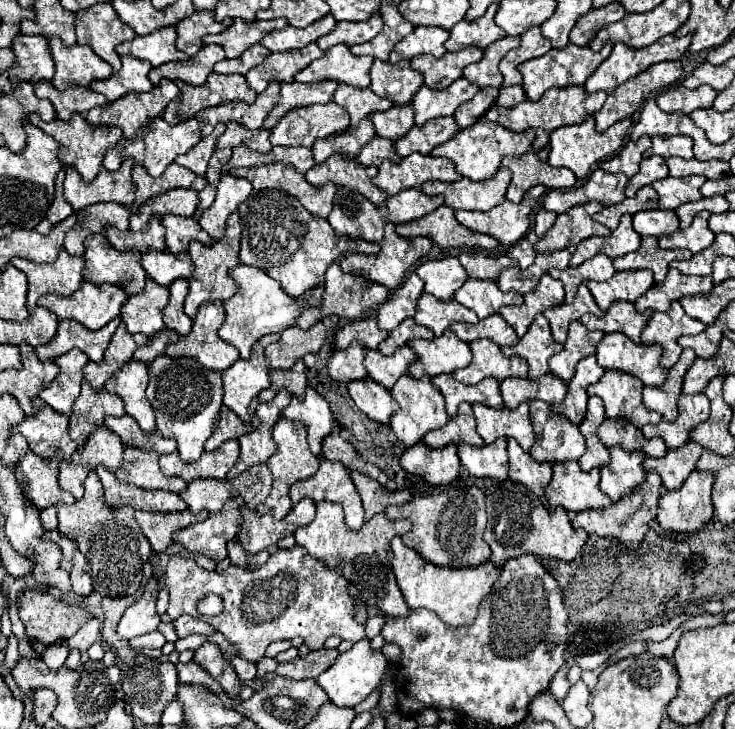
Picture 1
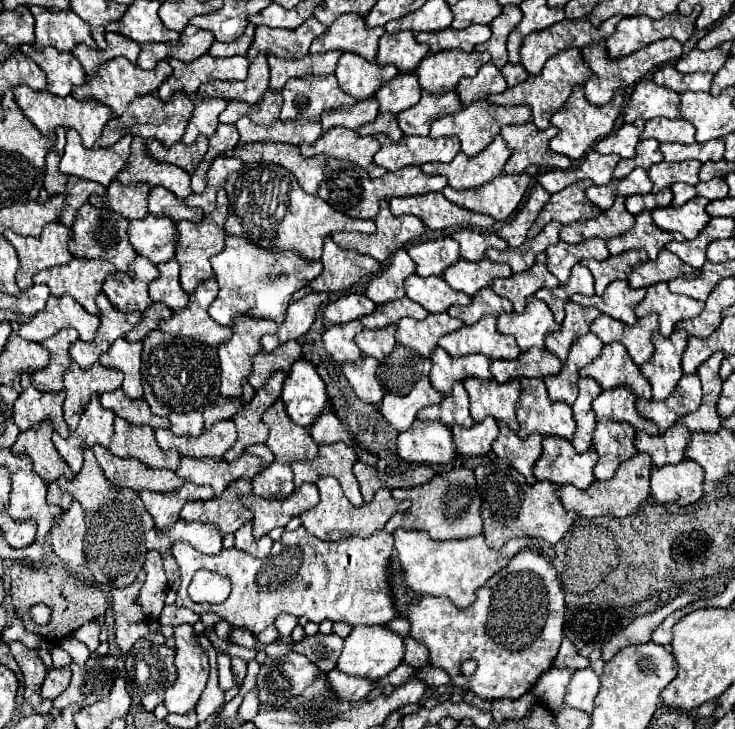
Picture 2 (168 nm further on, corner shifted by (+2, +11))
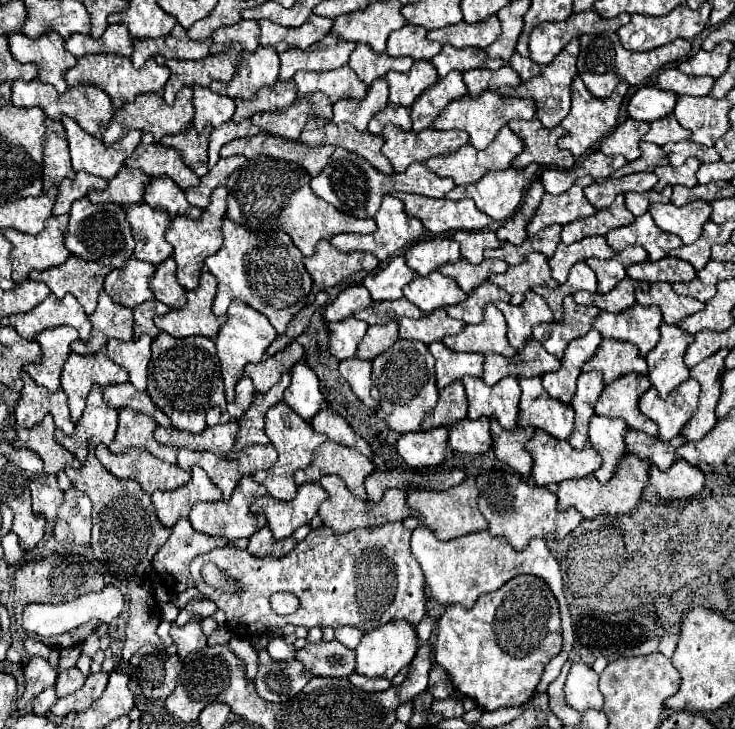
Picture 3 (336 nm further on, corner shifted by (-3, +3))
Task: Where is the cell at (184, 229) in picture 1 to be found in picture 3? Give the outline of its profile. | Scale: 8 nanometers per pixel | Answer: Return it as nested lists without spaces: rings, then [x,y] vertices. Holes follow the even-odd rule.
[[[159,175],[159,177],[149,177],[149,183],[145,185],[145,195],[143,201],[151,205],[153,209],[163,209],[171,217],[175,215],[187,215],[187,217],[201,217],[201,209],[195,205],[189,205],[185,199],[185,193],[181,187],[173,183],[173,179]]]

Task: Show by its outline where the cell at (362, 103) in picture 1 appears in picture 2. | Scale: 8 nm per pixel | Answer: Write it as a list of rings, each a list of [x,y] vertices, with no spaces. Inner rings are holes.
[[[342,53],[334,75],[344,93],[352,95],[356,101],[362,101],[372,97],[384,83],[392,81],[398,73],[396,69],[392,69],[392,65],[380,69],[376,63],[354,57],[354,53]]]

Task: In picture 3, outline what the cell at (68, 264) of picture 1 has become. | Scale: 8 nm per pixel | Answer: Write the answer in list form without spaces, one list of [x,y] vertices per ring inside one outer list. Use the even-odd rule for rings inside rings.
[[[51,215],[39,235],[27,235],[17,229],[1,229],[1,233],[13,245],[11,267],[15,283],[25,281],[31,269],[41,271],[65,263],[65,259],[69,257],[69,251],[63,243],[63,231],[67,229],[67,221],[67,215]]]

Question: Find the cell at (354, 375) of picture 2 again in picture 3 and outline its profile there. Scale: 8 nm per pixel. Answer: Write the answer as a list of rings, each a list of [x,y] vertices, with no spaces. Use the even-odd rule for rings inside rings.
[[[357,357],[345,359],[339,363],[339,373],[367,407],[377,407],[377,401],[371,397],[371,361],[363,361]]]

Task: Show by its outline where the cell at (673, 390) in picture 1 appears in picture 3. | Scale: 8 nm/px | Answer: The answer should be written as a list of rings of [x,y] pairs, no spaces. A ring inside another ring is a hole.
[[[661,325],[661,339],[645,357],[651,383],[661,397],[667,397],[675,387],[689,379],[689,369],[683,363],[683,355],[691,341],[693,335],[683,331],[679,325]]]

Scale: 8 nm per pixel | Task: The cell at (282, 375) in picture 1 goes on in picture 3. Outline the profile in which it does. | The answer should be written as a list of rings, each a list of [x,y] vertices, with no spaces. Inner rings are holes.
[[[293,341],[283,351],[259,363],[245,365],[245,373],[251,377],[257,391],[267,391],[281,379],[283,373],[289,373],[293,363],[297,363],[299,359],[303,359],[303,347],[297,341]]]

